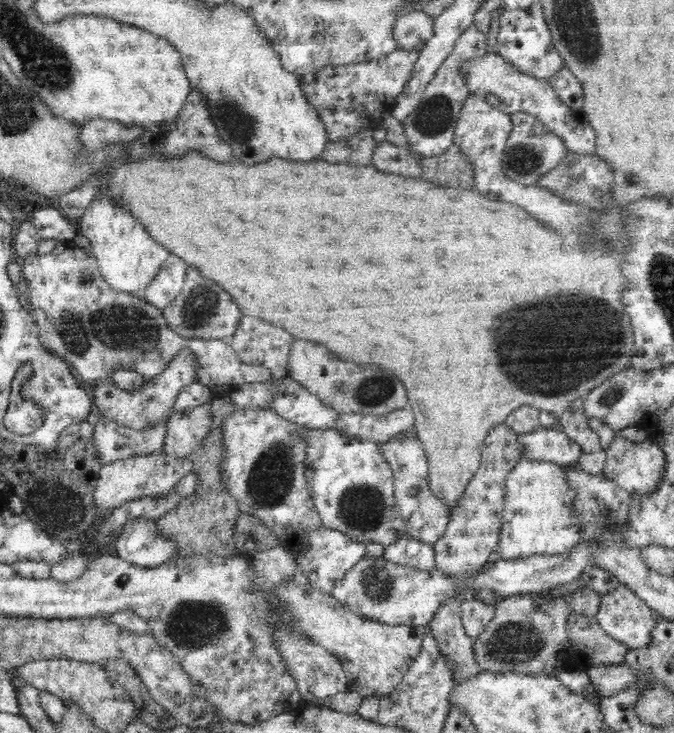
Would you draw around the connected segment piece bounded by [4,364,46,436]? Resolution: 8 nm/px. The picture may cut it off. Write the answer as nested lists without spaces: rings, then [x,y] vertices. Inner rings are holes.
[[[30,364],[22,366],[12,383],[10,404],[4,420],[6,428],[19,435],[33,436],[38,428],[44,424],[46,417],[40,404],[25,400],[22,396],[22,384],[33,376],[33,368]]]

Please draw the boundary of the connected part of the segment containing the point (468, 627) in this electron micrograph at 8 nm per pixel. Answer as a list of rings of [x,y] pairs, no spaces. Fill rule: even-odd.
[[[464,598],[461,601],[461,621],[467,635],[479,635],[495,617],[496,611],[496,601],[488,604],[479,598]]]

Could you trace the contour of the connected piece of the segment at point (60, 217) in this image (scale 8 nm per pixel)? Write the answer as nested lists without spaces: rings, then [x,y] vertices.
[[[56,206],[33,211],[31,221],[38,229],[42,239],[62,238],[62,240],[72,240],[77,235],[76,226],[72,226]]]

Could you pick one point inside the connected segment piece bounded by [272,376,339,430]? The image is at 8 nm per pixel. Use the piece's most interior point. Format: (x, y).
(293, 401)

